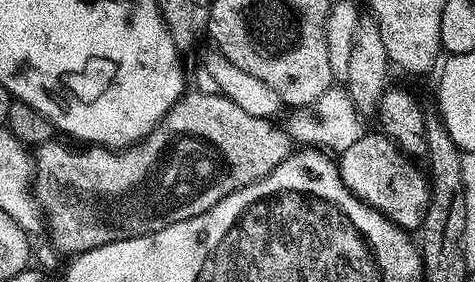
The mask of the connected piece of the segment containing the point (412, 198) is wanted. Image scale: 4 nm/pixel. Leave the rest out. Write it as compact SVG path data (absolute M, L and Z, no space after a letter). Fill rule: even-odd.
M366 133L350 145L338 159L340 176L353 194L360 196L369 206L384 212L402 229L419 228L428 208L430 179L423 170L415 167L413 160L383 133Z

